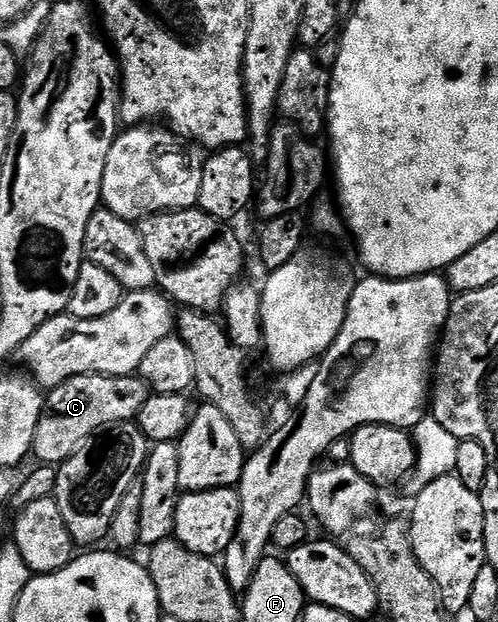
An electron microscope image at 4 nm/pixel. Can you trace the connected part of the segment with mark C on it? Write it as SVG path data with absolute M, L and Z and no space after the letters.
M136 374L131 375L80 375L79 377L71 377L71 381L67 381L63 385L52 388L48 392L46 401L45 401L45 410L42 411L41 416L39 417L39 423L35 425L35 437L33 438L33 450L31 452L32 458L37 458L36 462L41 465L60 465L73 456L77 452L77 448L85 442L87 437L97 434L98 431L103 430L104 427L110 427L112 423L127 423L133 420L136 420L137 415L143 409L143 405L148 401L151 392L149 387L146 385L140 377Z

